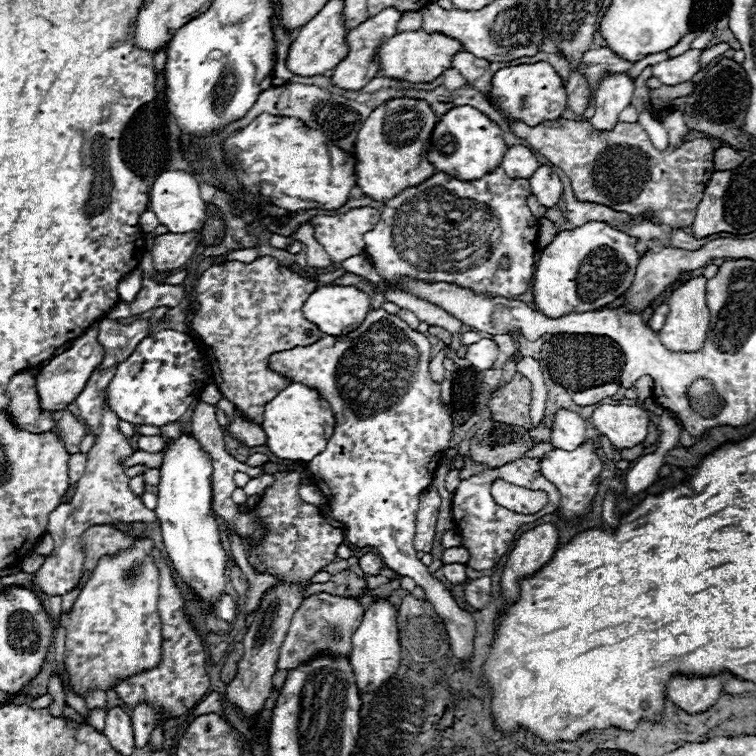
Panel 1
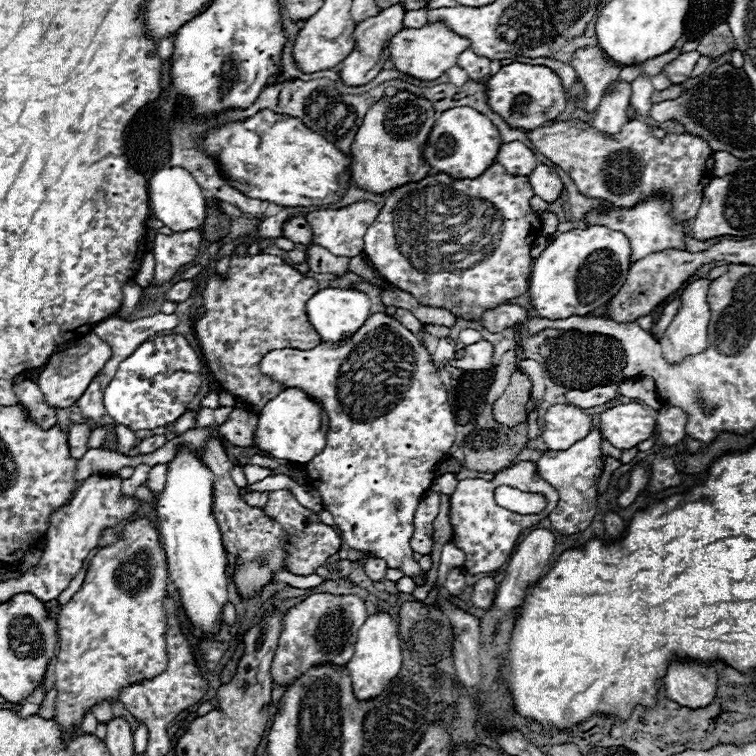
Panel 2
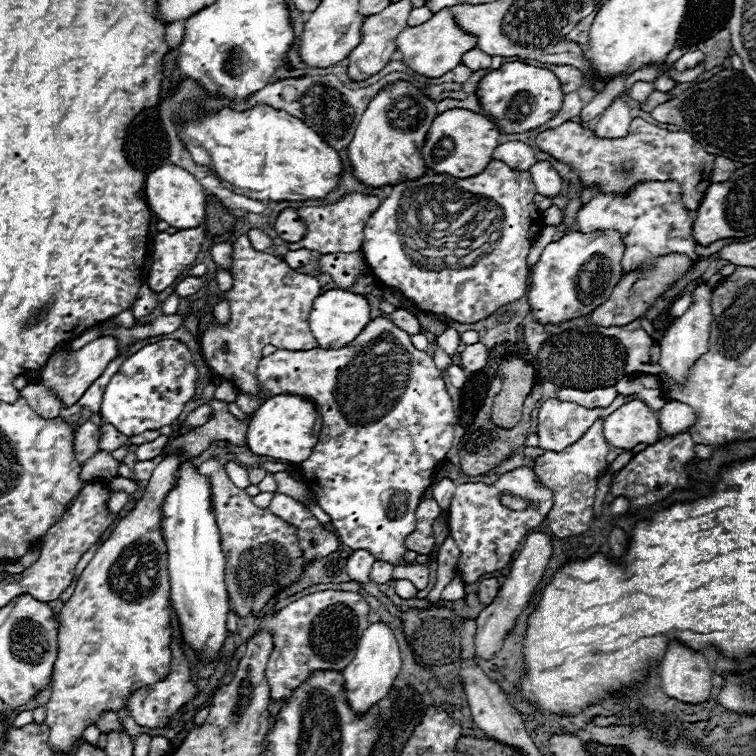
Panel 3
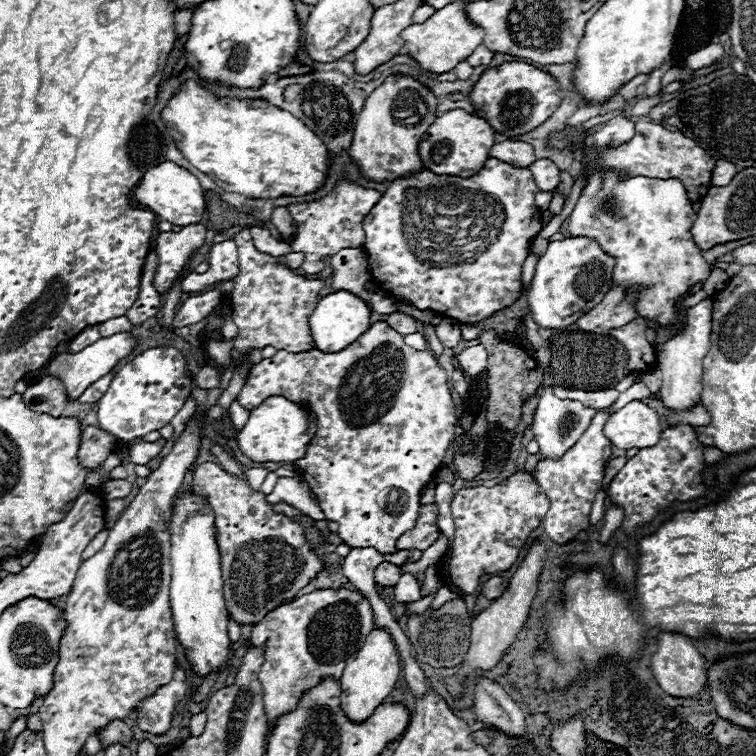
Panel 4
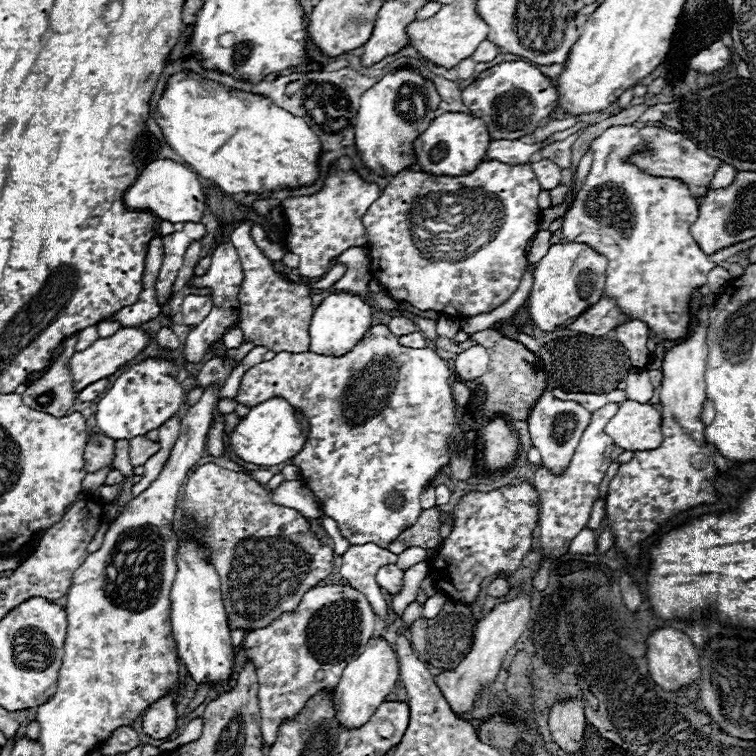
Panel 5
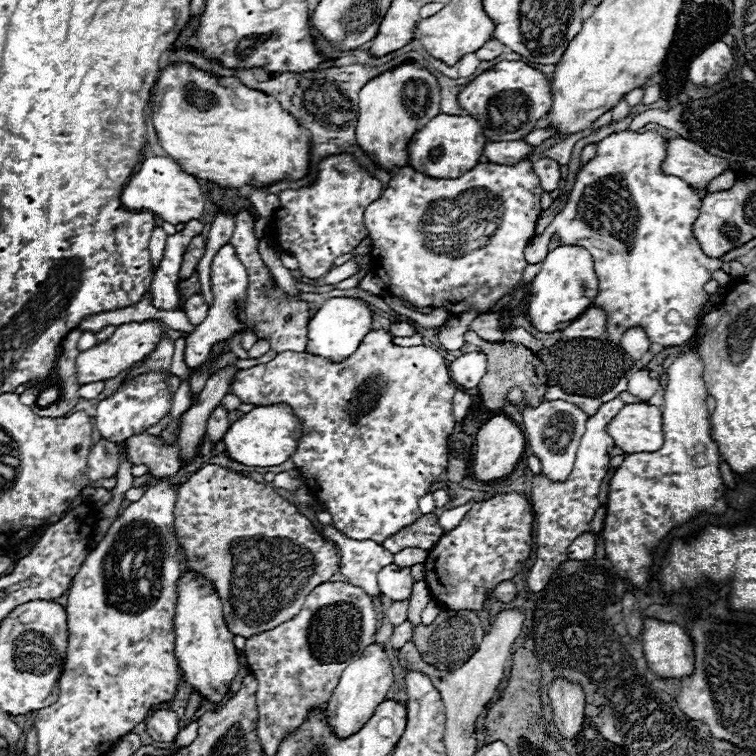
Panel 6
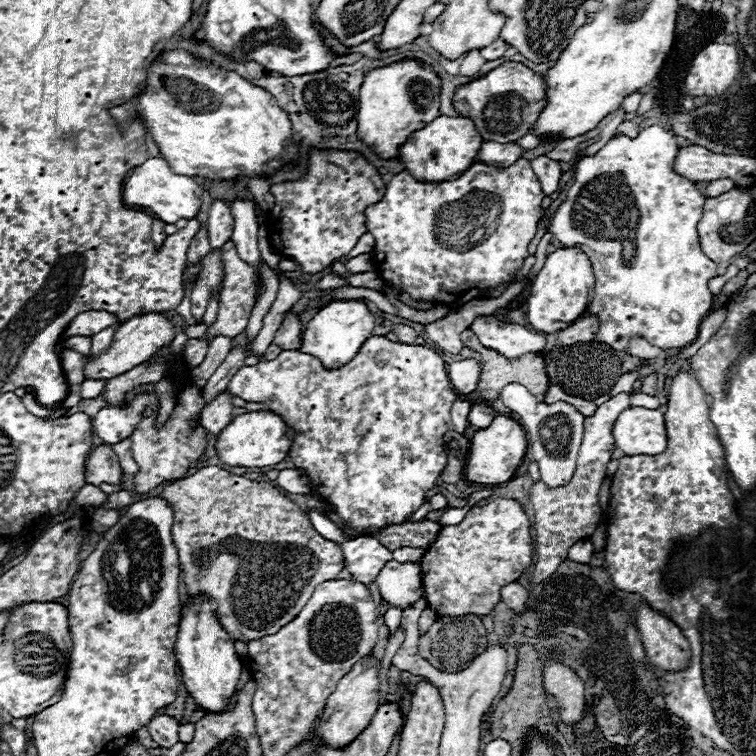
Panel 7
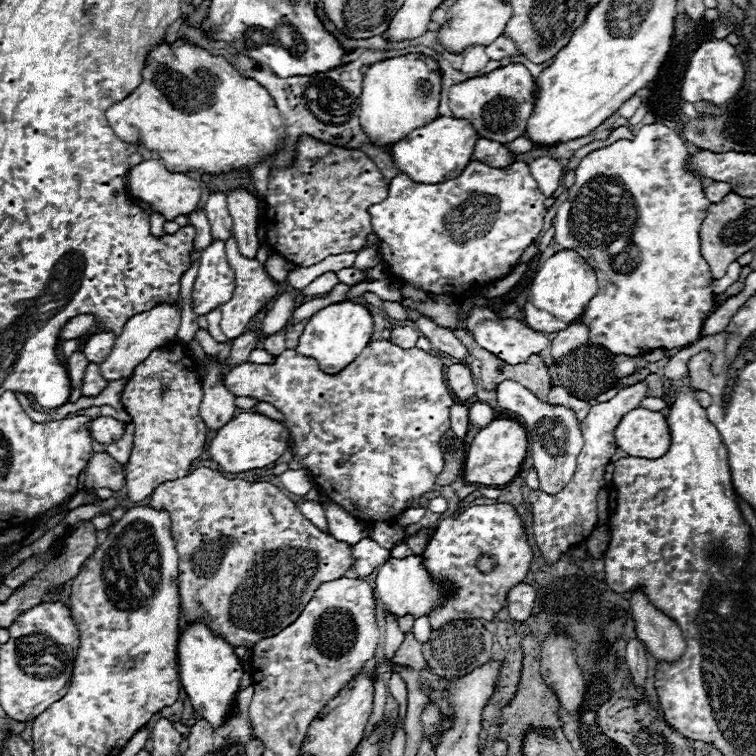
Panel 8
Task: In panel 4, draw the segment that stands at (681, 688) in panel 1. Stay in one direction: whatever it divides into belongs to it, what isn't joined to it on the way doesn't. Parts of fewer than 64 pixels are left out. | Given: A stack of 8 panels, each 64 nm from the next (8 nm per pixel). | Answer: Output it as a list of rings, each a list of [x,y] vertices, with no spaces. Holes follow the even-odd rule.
[[[662,632],[656,636],[656,652],[652,654],[650,668],[662,690],[670,696],[698,696],[706,684],[706,662],[696,650],[694,642],[684,634]]]

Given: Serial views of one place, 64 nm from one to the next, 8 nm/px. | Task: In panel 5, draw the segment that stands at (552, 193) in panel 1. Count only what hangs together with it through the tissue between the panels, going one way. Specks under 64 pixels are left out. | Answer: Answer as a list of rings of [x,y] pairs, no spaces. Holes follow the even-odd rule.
[[[540,160],[532,164],[532,170],[538,178],[538,184],[542,186],[542,190],[552,190],[560,184],[560,166],[554,164],[552,160]]]

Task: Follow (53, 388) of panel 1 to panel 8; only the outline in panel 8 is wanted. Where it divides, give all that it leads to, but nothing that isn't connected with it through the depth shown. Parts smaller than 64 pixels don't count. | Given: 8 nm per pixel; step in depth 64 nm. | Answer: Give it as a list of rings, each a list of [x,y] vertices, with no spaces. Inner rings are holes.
[[[174,302],[174,304],[156,304],[154,308],[142,312],[142,314],[136,314],[132,316],[122,334],[116,338],[114,342],[114,348],[110,352],[110,356],[100,364],[100,372],[102,376],[110,382],[110,380],[120,380],[120,378],[126,378],[134,372],[134,368],[144,362],[148,358],[148,354],[162,346],[162,344],[168,344],[168,342],[174,342],[176,338],[176,332],[180,328],[180,318],[182,318],[182,312],[180,312],[180,304]]]

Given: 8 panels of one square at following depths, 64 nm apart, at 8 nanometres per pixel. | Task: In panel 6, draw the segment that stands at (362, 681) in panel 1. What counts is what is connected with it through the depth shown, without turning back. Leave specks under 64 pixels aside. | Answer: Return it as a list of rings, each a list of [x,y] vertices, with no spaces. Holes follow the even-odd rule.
[[[372,644],[366,648],[360,660],[352,662],[340,676],[340,682],[326,704],[326,722],[338,738],[348,738],[356,734],[374,714],[380,702],[384,702],[386,692],[392,686],[392,662],[388,662],[388,654],[382,646]]]

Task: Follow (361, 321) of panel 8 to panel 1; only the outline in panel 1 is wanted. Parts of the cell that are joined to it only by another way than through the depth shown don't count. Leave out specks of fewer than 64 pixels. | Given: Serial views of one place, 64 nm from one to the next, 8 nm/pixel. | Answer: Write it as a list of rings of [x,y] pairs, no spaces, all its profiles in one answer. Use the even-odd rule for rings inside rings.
[[[322,286],[304,302],[304,316],[326,336],[356,330],[370,312],[370,298],[354,286]]]

